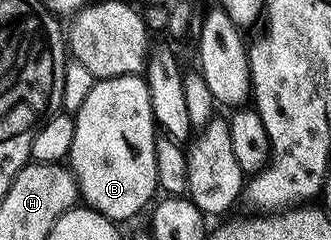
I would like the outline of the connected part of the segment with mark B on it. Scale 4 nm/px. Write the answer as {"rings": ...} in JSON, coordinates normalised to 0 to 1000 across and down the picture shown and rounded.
{"rings":[[[363,313],[284,342],[251,438],[224,475],[221,533],[227,571],[215,588],[202,679],[233,746],[242,825],[284,879],[341,925],[372,929],[372,917],[414,892],[477,792],[468,613],[480,563],[441,325],[426,313]]]}

